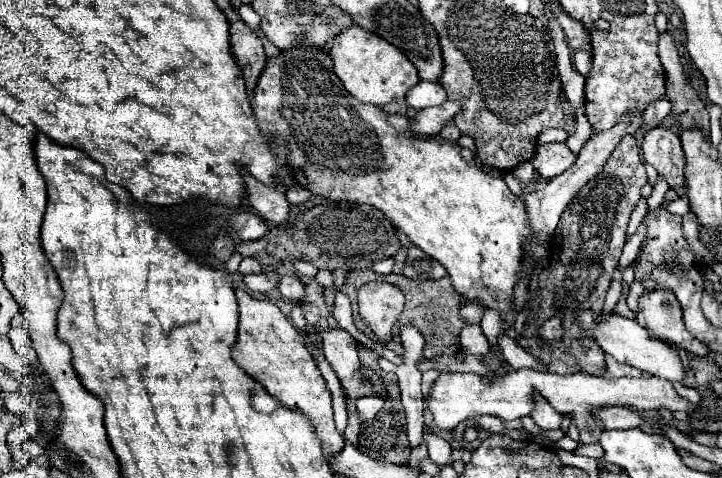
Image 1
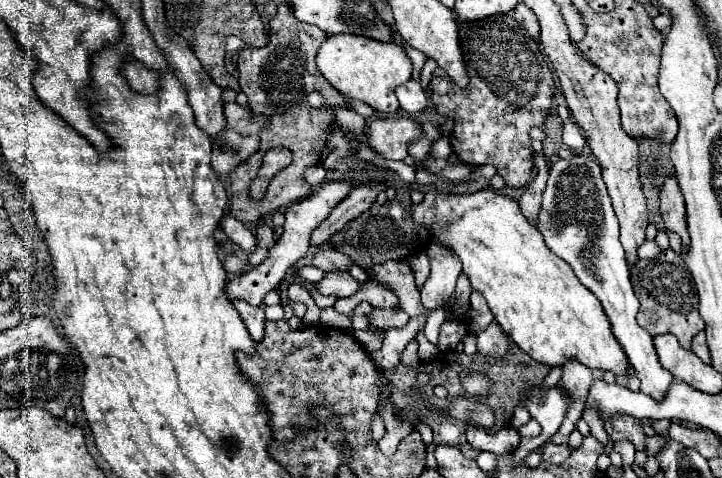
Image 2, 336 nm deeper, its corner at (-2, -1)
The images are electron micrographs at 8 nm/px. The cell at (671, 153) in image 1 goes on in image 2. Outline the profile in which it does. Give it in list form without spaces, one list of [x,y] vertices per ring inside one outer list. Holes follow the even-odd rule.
[[[667,177],[661,189],[661,217],[667,231],[673,231],[681,237],[683,245],[689,247],[689,233],[687,233],[687,219],[685,219],[685,199],[675,177]]]

